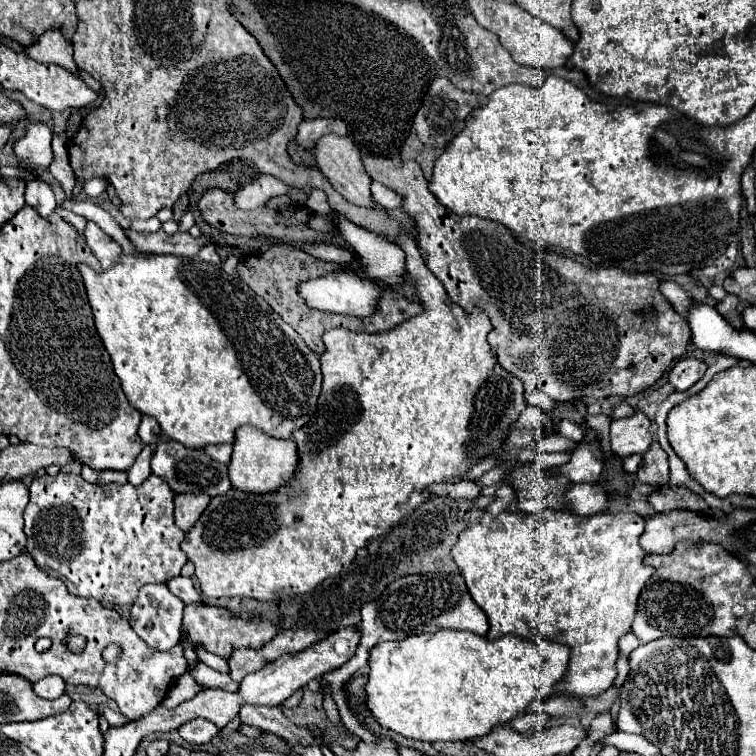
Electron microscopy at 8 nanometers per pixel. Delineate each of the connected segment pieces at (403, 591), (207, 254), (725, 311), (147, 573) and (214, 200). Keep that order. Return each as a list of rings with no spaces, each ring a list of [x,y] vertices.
[[[423,573],[423,575],[407,575],[397,581],[393,581],[377,599],[369,601],[361,609],[361,641],[357,647],[357,653],[353,659],[349,659],[345,665],[341,665],[335,671],[329,671],[319,677],[321,689],[327,687],[327,691],[333,695],[335,705],[339,710],[344,726],[350,733],[355,734],[364,742],[373,743],[375,737],[368,730],[362,728],[359,721],[351,713],[343,691],[343,683],[359,671],[361,667],[367,667],[367,653],[371,647],[375,647],[379,641],[401,641],[403,637],[419,635],[419,633],[433,633],[439,629],[465,629],[475,635],[485,635],[489,631],[489,621],[471,599],[465,581],[459,573],[447,575],[447,573]]]
[[[205,245],[201,251],[199,251],[199,259],[203,259],[205,263],[215,263],[217,267],[221,267],[221,257],[217,255],[215,251],[215,245]]]
[[[727,295],[723,301],[719,301],[717,311],[719,311],[735,329],[743,329],[743,319],[741,319],[741,313],[739,313],[739,297]]]
[[[41,475],[29,485],[29,505],[25,509],[25,551],[37,567],[51,577],[65,581],[71,595],[93,597],[107,605],[131,605],[139,585],[167,583],[181,573],[187,555],[181,551],[185,533],[173,521],[173,495],[167,481],[149,475],[141,485],[93,485],[81,475]]]
[[[221,189],[205,191],[199,201],[199,209],[201,209],[201,217],[205,223],[215,227],[217,231],[225,231],[225,233],[233,233],[233,235],[249,237],[251,233],[261,231],[261,233],[271,233],[271,237],[295,237],[297,241],[331,241],[333,239],[333,233],[317,233],[307,227],[313,211],[295,209],[295,213],[277,213],[277,211],[265,209],[265,207],[243,211],[237,205],[233,205],[231,195],[227,195]]]

